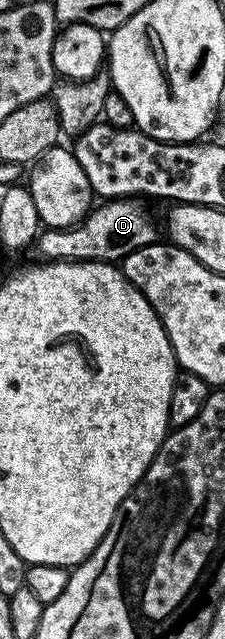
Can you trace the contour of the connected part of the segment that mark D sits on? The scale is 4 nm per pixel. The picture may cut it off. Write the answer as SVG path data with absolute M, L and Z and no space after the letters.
M115 197L100 202L101 206L93 207L84 220L68 229L50 229L38 232L35 238L35 249L42 253L45 261L107 261L119 263L131 251L139 251L139 247L147 247L158 240L157 233L149 229L149 213L145 210L146 202L136 197Z

